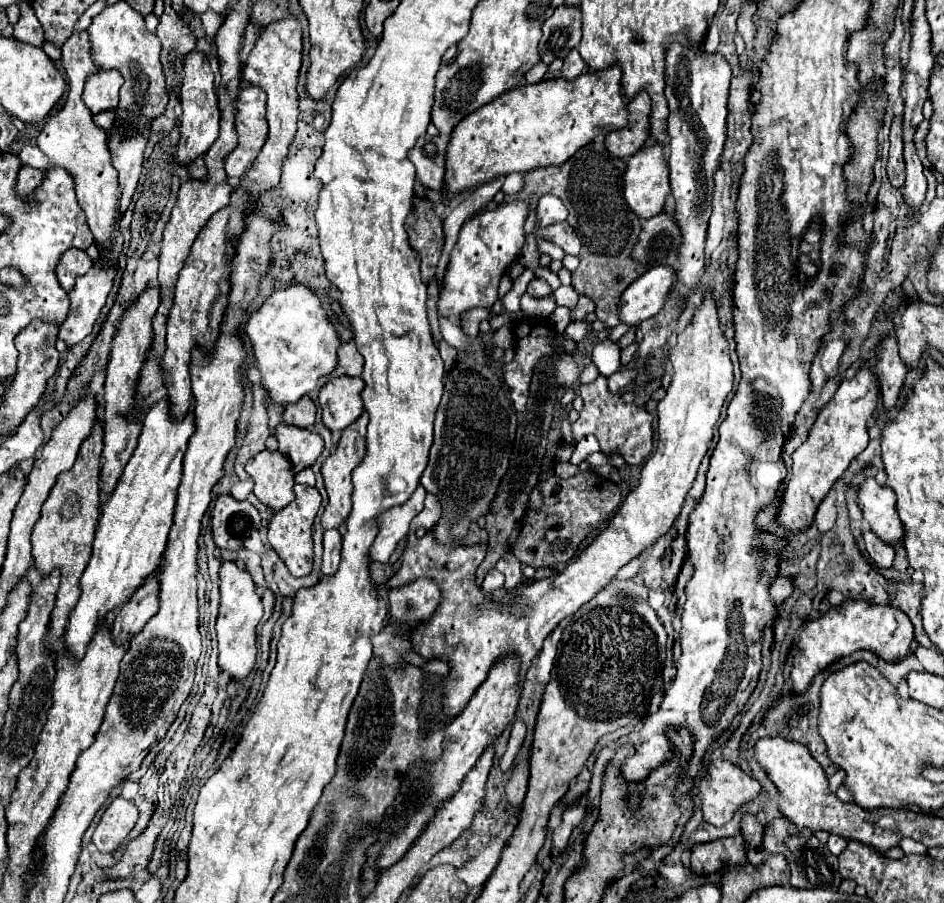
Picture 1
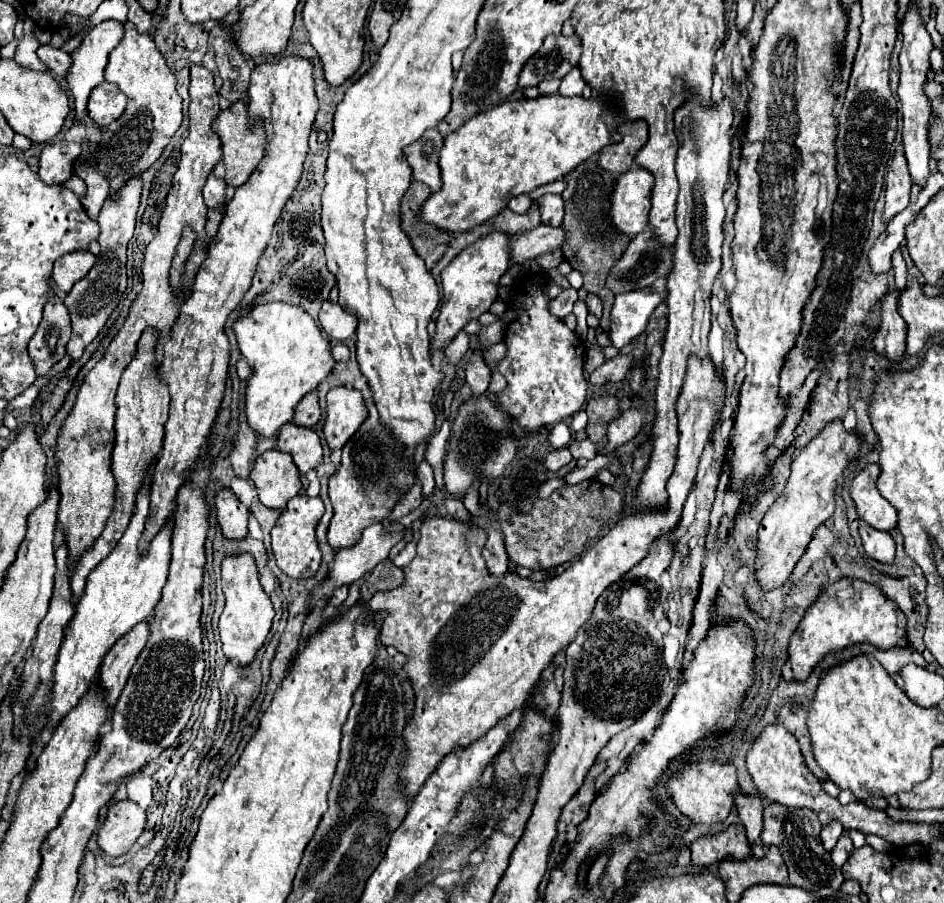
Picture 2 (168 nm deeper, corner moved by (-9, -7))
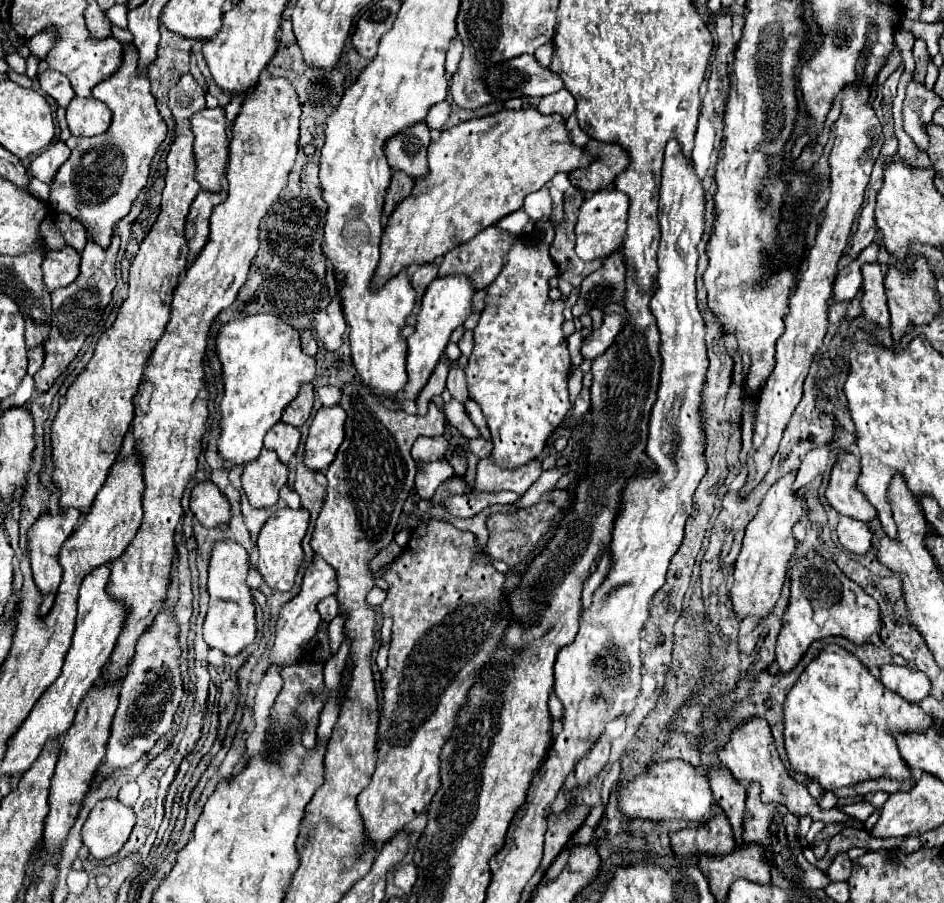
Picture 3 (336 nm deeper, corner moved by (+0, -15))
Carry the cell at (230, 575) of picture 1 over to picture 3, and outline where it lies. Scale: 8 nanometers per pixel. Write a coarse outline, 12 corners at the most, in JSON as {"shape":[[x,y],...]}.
{"shape":[[215,542],[203,636],[227,656],[257,632],[249,556]]}

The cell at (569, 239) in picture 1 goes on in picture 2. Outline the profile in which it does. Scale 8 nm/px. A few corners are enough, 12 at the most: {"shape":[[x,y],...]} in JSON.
{"shape":[[538,226],[512,236],[512,262],[564,246],[564,228]]}

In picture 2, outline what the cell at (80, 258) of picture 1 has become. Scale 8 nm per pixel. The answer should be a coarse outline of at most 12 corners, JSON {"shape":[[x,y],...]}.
{"shape":[[88,250],[56,260],[52,278],[68,294],[90,272]]}

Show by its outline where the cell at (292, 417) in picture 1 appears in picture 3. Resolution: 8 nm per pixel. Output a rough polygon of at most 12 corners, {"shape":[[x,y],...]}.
{"shape":[[303,384],[283,410],[283,422],[301,428],[313,410],[313,384]]}

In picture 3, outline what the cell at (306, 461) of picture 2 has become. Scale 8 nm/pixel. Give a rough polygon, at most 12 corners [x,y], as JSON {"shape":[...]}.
{"shape":[[277,422],[265,436],[265,448],[283,464],[297,452],[301,432]]}

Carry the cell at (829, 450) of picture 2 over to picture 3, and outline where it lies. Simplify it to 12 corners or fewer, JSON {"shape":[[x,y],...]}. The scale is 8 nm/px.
{"shape":[[791,472],[745,528],[729,592],[739,620],[773,610],[807,512]]}

